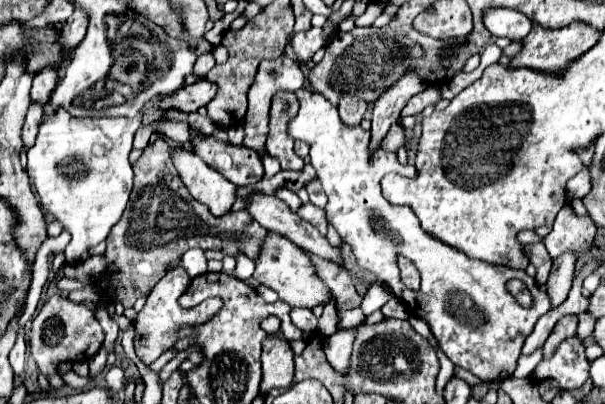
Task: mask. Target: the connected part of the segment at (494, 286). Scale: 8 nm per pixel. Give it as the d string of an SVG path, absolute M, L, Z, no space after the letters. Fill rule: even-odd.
M302 87L296 91L296 97L300 103L300 109L298 109L296 117L288 121L288 135L296 141L306 141L310 145L312 167L316 169L316 175L328 195L328 205L326 205L328 223L338 231L342 241L352 247L352 251L358 259L358 265L362 269L370 271L378 281L386 283L396 297L398 297L398 287L400 287L400 299L404 301L408 313L424 319L430 325L430 331L440 341L442 351L454 365L468 369L472 375L476 375L478 379L488 381L488 383L498 381L498 379L508 379L516 371L516 361L520 357L524 339L532 333L536 321L550 309L548 295L542 293L536 287L536 281L532 277L528 277L522 269L510 269L506 265L490 265L486 261L470 259L460 249L454 249L454 247L446 245L444 241L430 237L430 233L426 233L420 227L420 221L418 221L418 217L414 217L414 211L410 207L392 205L390 201L386 201L382 197L382 189L380 189L380 179L386 173L398 171L404 177L416 177L416 169L412 165L400 165L394 153L388 153L382 149L378 149L370 159L370 155L368 155L370 133L364 131L362 127L354 127L354 129L346 127L338 115L338 109L334 105L330 105L330 101L324 99L320 93ZM398 257L410 259L416 265L416 269L420 271L422 285L418 291L410 291L406 287L402 289ZM512 277L522 279L526 283L528 291L534 297L530 307L518 305L516 299L506 291L504 283Z

